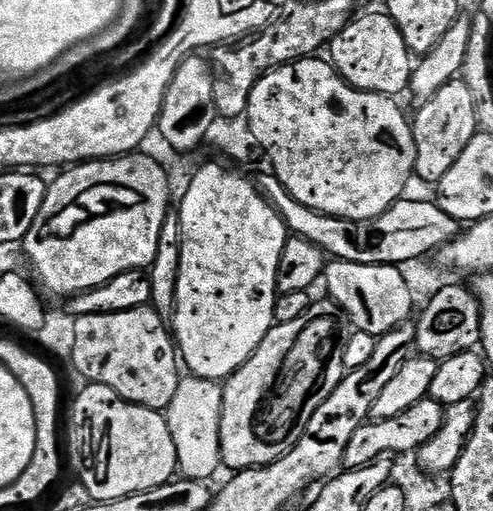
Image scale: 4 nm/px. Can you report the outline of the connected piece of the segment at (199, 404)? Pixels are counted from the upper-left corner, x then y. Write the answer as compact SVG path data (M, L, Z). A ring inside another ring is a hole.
M192 375L182 376L179 391L171 399L165 413L169 424L171 439L175 439L177 467L182 478L191 481L208 482L209 476L222 468L221 459L221 408L223 407L224 388L216 381L208 381Z

